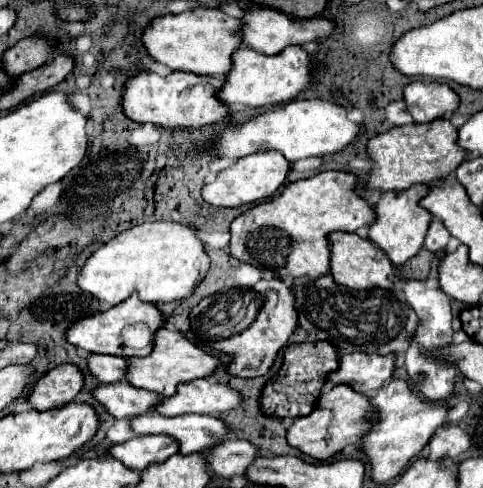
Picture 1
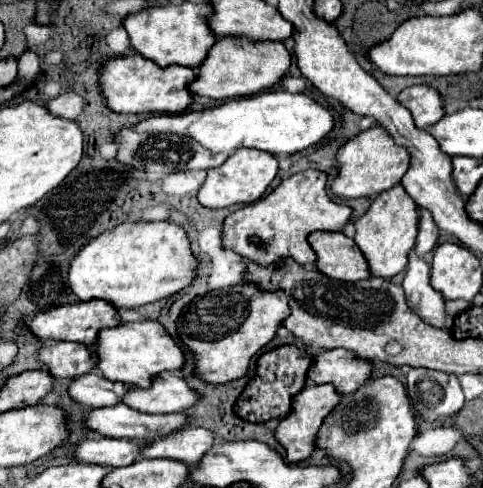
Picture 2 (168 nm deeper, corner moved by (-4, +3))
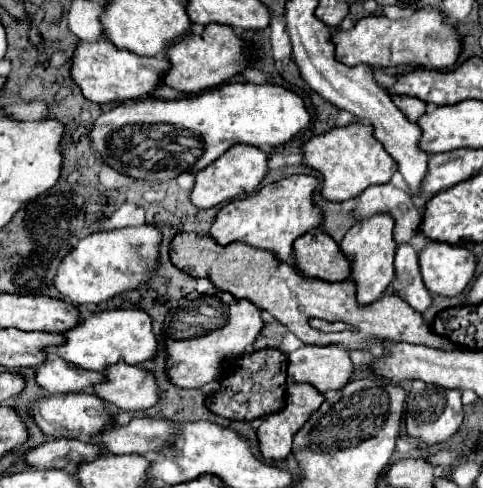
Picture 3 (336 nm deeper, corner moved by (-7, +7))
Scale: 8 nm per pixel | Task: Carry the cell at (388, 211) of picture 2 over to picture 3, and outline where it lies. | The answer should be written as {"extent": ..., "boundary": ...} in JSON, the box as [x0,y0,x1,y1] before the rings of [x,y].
{"extent":[341,214,395,304],"boundary":[[[375,214],[369,216],[367,220],[359,220],[343,238],[341,248],[343,252],[353,260],[353,272],[351,272],[351,280],[357,282],[357,300],[359,304],[371,304],[375,302],[391,284],[391,280],[395,278],[395,264],[393,264],[393,256],[395,256],[395,238],[393,238],[393,228],[395,228],[395,220],[391,214]]]}

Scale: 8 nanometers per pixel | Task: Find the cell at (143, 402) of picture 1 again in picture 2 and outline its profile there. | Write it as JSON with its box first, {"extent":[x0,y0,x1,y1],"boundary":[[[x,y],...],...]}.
{"extent":[68,372,128,408],"boundary":[[[88,372],[74,378],[68,384],[68,396],[84,406],[98,408],[98,406],[112,406],[122,402],[122,394],[128,390],[128,384],[104,380],[98,372]]]}

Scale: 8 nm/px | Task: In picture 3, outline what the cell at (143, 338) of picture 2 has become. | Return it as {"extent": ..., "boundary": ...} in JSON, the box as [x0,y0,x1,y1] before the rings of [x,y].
{"extent":[47,310,157,372],"boundary":[[[105,310],[95,312],[91,318],[83,318],[77,328],[65,332],[67,344],[61,348],[47,348],[47,352],[61,356],[63,360],[77,364],[85,370],[105,372],[117,362],[143,364],[157,354],[157,338],[151,326],[151,316],[143,310]]]}

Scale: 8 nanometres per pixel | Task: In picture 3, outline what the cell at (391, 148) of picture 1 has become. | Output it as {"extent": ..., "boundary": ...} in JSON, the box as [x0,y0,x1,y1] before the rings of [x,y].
{"extent":[303,122,397,202],"boundary":[[[361,122],[333,128],[321,136],[313,136],[303,146],[303,158],[307,166],[323,174],[321,194],[333,202],[355,198],[359,196],[359,192],[363,192],[363,188],[369,188],[373,184],[387,184],[397,172],[397,162],[391,158],[389,152],[385,152],[383,144],[375,140],[371,124]]]}

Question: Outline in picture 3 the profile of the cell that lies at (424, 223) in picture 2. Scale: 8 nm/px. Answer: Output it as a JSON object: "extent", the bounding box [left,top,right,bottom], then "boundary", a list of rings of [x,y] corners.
{"extent":[355,184,423,244],"boundary":[[[383,184],[383,186],[367,188],[357,198],[359,198],[359,204],[355,208],[355,216],[359,220],[379,212],[393,214],[397,244],[407,244],[411,242],[413,236],[419,234],[423,212],[413,204],[413,198],[409,192],[399,190],[393,184]]]}

